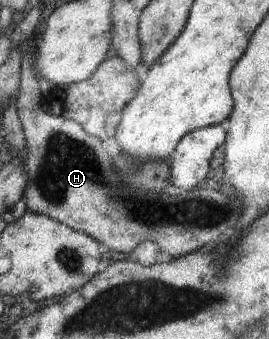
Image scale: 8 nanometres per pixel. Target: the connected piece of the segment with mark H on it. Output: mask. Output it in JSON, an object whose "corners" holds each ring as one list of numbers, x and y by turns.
{"corners":[[35,35,21,44,22,83,18,96,18,113,28,140,28,154,25,160,28,181,23,196,27,211,51,217,72,229,87,233,107,248,117,252,133,255,134,250,140,244,145,241,153,241,158,246,163,260,169,261,184,257,199,249,213,248,219,238,229,232,229,228,236,228,239,204,233,198,219,194,211,188,191,190,181,196,157,196,153,200,151,200,151,196,129,194,129,188,125,188,121,184,119,176,115,174,115,168,111,162,113,148,109,143,88,133,84,126,77,121,63,116,54,117,43,111,43,107,39,103,41,93,39,91,39,72,36,67,37,41]]}

